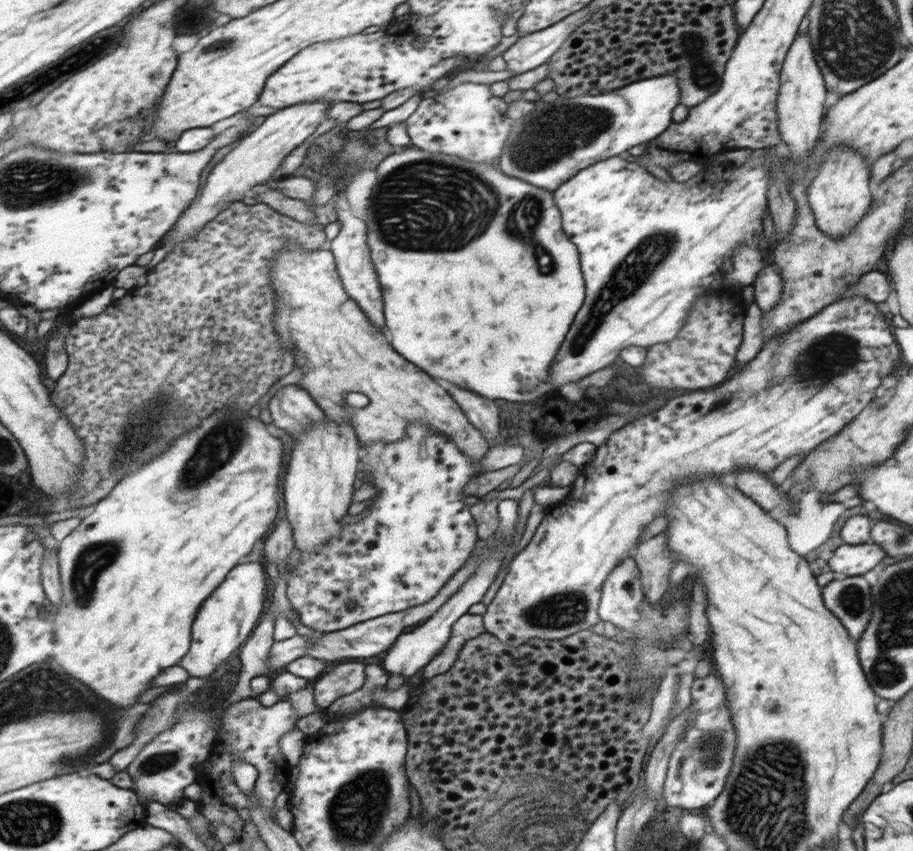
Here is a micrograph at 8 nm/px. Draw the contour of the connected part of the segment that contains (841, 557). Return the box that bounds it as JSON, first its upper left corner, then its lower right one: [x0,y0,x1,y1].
[829,543,885,577]

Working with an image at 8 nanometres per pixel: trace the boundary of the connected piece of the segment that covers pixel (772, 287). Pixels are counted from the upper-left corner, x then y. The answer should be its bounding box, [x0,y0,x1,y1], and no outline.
[753,263,783,312]

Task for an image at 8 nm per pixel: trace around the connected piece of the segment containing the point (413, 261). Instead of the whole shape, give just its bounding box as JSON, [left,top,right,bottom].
[365,146,585,404]

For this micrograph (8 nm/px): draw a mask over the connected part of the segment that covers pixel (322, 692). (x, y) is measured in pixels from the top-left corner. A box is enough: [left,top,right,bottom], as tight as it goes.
[314,662,365,709]

